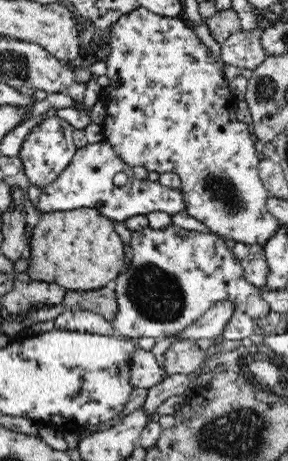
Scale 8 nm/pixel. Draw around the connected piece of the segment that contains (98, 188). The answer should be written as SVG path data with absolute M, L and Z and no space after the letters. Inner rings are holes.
M103 140L95 144L89 143L76 150L69 167L51 184L42 188L36 208L42 213L96 208L112 221L124 222L132 216L148 215L150 212L177 214L185 210L185 203L179 189L169 188L158 180L135 177L132 166L121 160L111 144ZM118 172L123 172L127 176L127 181L121 186L113 184L113 176Z

